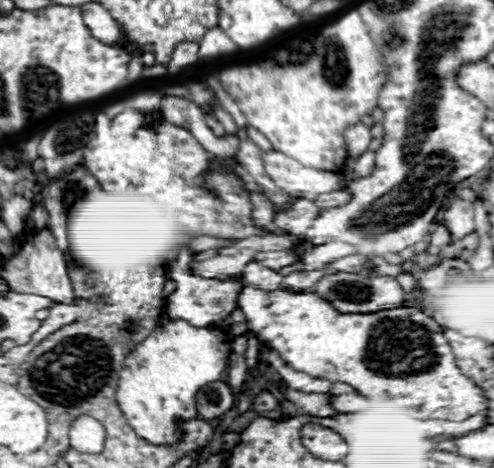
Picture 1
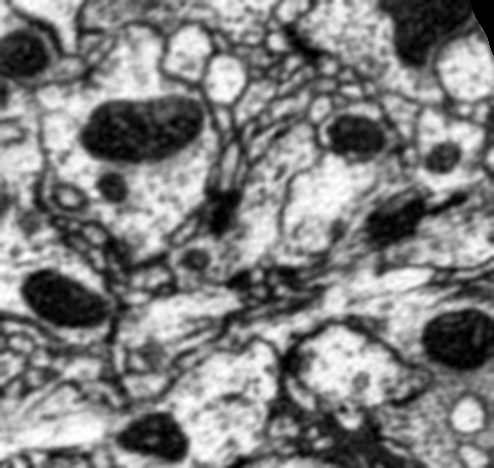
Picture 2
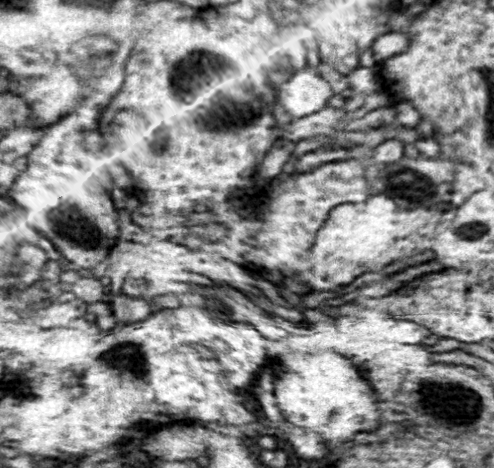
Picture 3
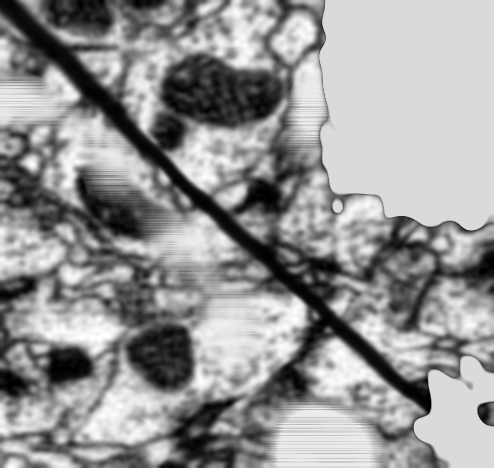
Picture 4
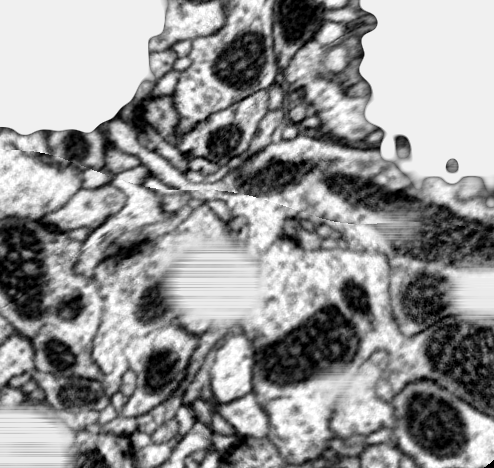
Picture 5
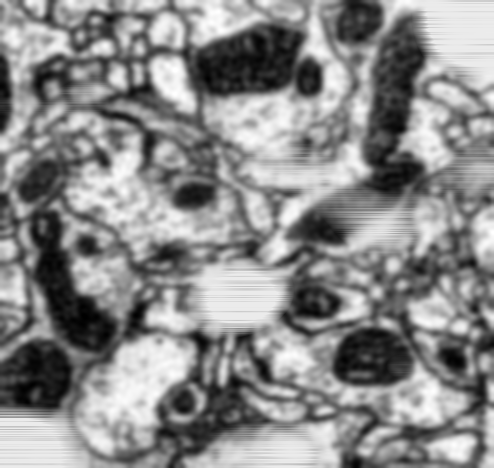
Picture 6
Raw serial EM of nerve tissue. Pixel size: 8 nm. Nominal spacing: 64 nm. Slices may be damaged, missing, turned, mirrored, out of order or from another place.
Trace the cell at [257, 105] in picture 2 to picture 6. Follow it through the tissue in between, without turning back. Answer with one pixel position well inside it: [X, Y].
[118, 74]

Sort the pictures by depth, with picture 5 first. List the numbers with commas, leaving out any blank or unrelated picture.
5, 6, 1, 4, 2, 3

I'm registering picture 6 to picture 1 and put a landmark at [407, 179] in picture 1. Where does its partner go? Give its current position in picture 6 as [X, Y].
[376, 174]

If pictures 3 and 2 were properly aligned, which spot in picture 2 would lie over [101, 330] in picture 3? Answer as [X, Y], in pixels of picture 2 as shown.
[114, 409]

